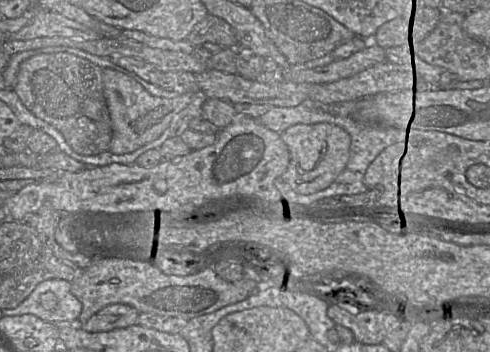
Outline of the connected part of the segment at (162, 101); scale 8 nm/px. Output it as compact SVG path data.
M103 70L104 93L113 127L110 152L117 155L128 154L157 140L175 119L181 119L189 109L198 109L208 99L199 91L194 94L182 94L175 99L152 95L142 84L119 71Z

